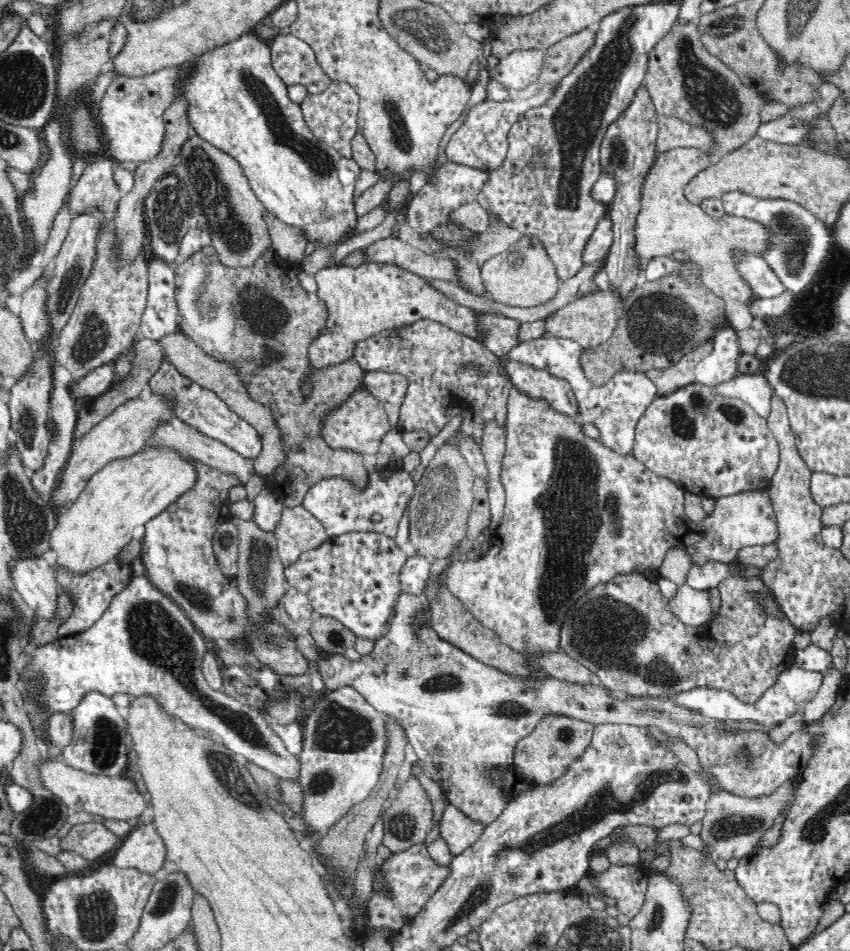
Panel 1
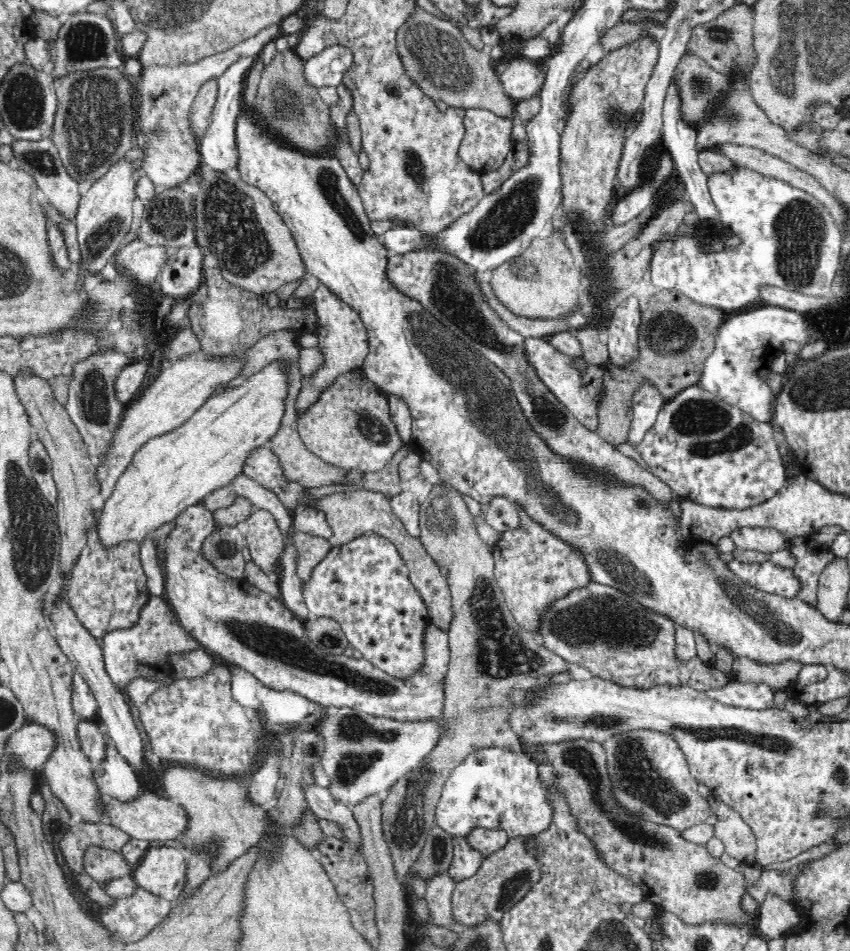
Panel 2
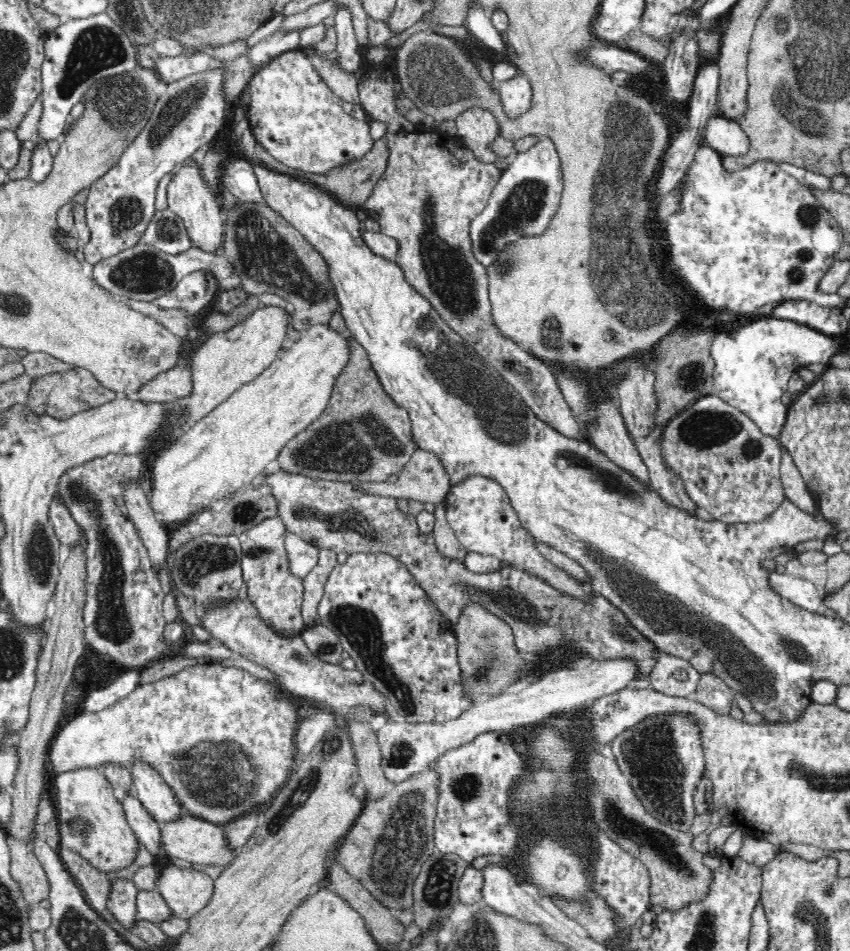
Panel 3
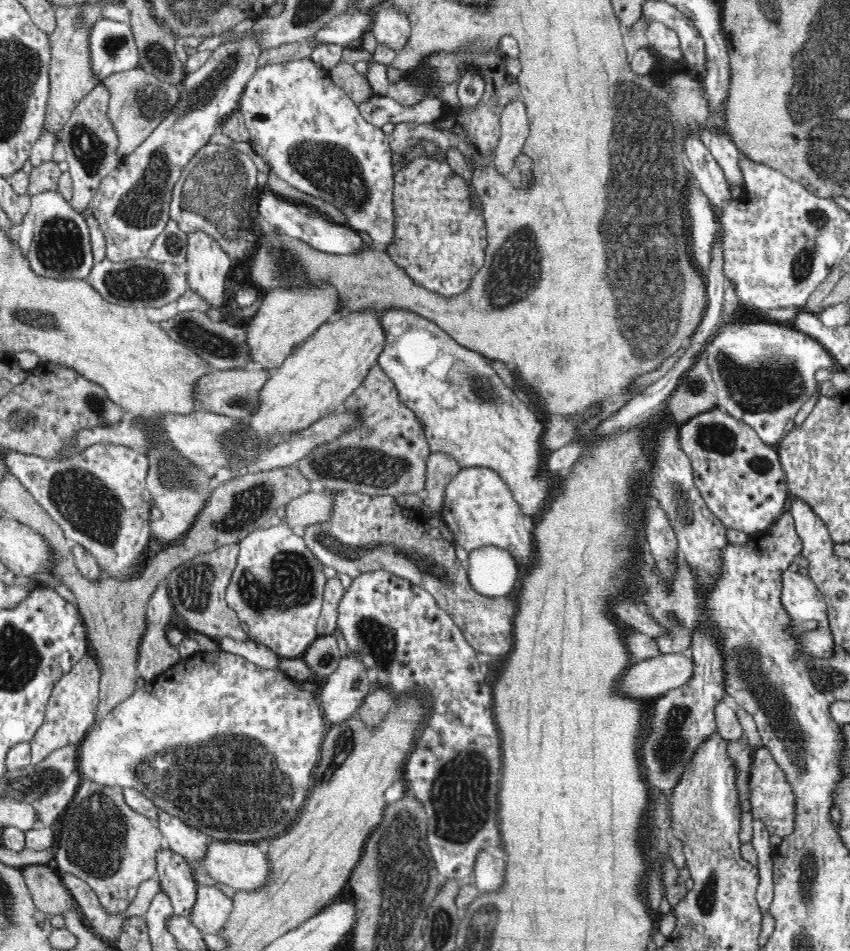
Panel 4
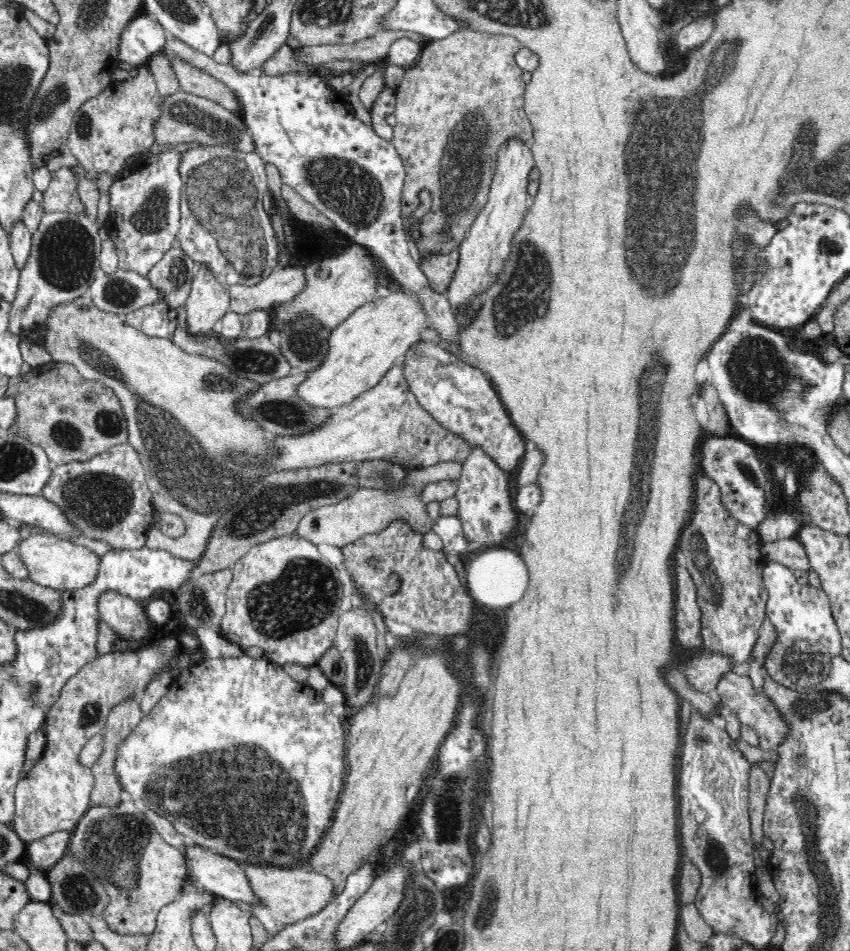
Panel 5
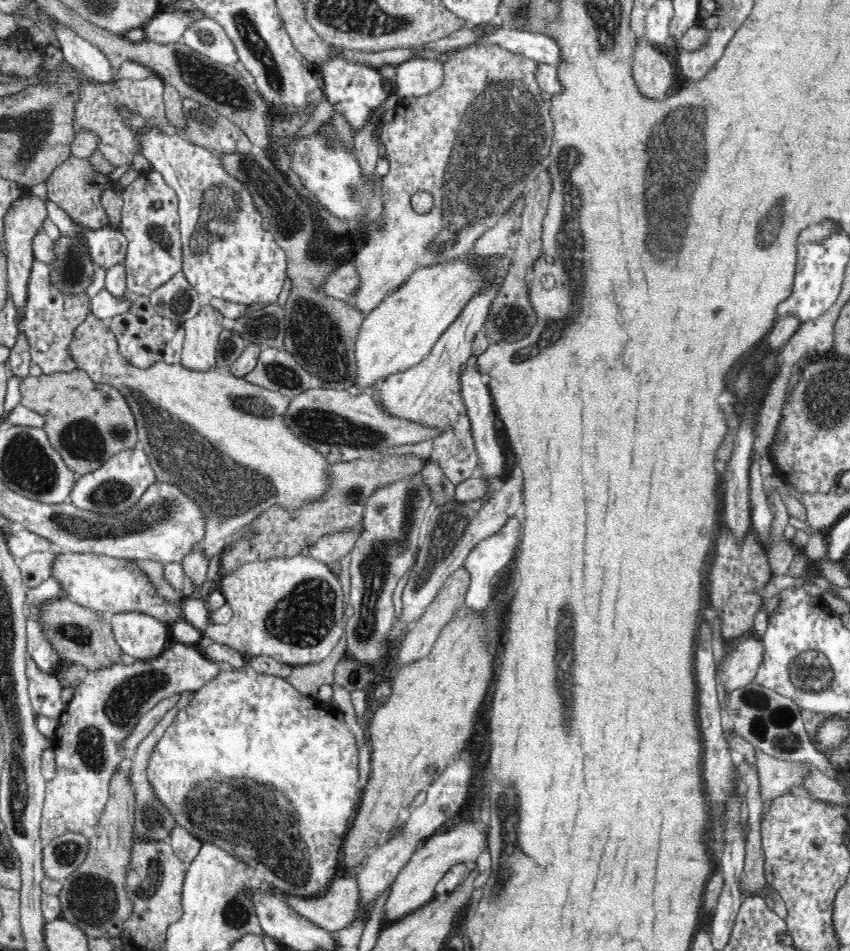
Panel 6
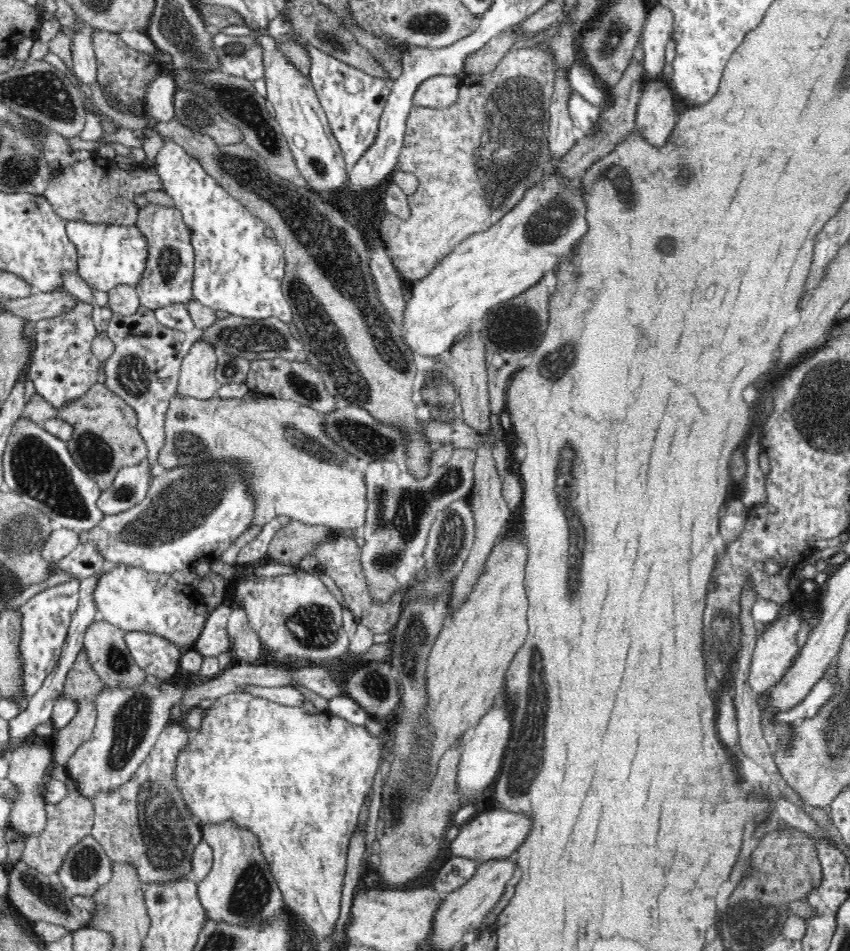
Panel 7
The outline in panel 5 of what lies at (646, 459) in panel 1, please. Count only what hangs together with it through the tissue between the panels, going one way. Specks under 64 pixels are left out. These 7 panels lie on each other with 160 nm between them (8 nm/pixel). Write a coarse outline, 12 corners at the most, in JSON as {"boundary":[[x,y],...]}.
{"boundary":[[714,434],[702,468],[729,518],[753,529],[778,486],[750,442]]}

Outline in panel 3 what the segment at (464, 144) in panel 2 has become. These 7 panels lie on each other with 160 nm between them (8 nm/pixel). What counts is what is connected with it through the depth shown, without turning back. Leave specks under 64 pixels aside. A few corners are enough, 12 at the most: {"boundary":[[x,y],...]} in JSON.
{"boundary":[[480,106],[457,116],[457,135],[481,163],[499,161],[488,147],[496,117]]}

